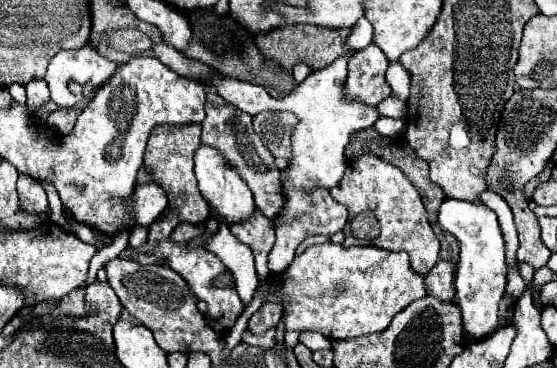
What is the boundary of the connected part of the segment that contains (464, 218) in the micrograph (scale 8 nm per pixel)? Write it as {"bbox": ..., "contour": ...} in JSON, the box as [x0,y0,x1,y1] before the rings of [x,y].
{"bbox":[438,199,506,339],"contour":[[[444,199],[438,209],[438,223],[450,231],[460,243],[460,263],[456,269],[456,299],[462,307],[464,337],[484,339],[492,335],[498,321],[498,301],[506,287],[506,261],[504,261],[504,237],[498,217],[492,209],[480,203]]]}

